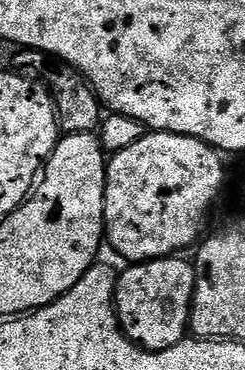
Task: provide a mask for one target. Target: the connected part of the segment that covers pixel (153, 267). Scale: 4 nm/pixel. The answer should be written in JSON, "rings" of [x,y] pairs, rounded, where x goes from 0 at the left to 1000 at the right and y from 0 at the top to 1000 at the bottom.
{"rings":[[[727,689],[645,695],[633,705],[588,705],[535,714],[478,751],[465,773],[465,854],[510,911],[539,930],[580,943],[612,943],[624,954],[669,949],[706,932],[731,932],[763,908],[776,876],[776,822],[792,805],[796,719],[776,716]]]}

